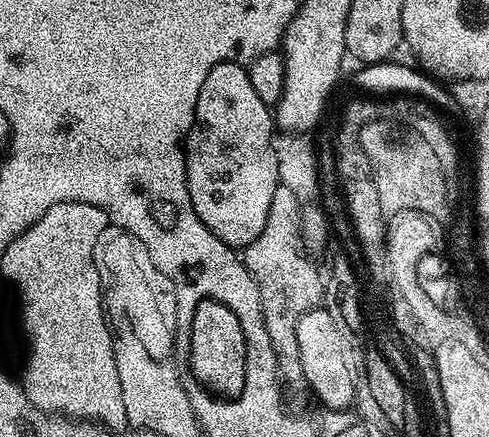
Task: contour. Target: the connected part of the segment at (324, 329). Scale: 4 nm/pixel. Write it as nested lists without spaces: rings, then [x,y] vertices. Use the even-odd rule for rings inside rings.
[[[323,306],[306,313],[298,321],[298,345],[302,349],[302,373],[307,390],[313,391],[332,411],[351,408],[356,402],[356,376],[348,365],[348,353],[342,349],[337,322]]]

